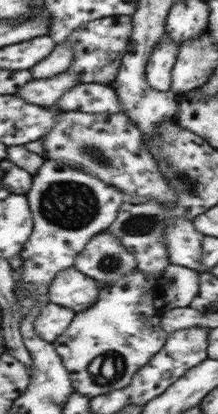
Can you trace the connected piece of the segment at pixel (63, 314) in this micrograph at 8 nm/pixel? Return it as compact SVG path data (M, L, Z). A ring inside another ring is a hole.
M49 303L39 311L34 331L47 343L52 343L69 326L75 312L69 308Z

